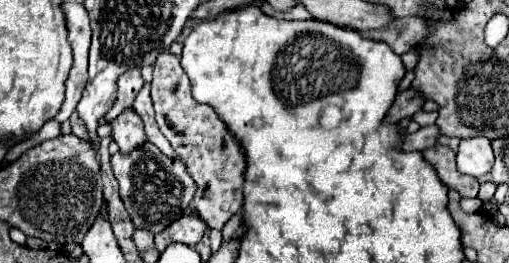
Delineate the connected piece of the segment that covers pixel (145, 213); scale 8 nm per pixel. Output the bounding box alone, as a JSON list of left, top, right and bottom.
[111,142,197,234]

